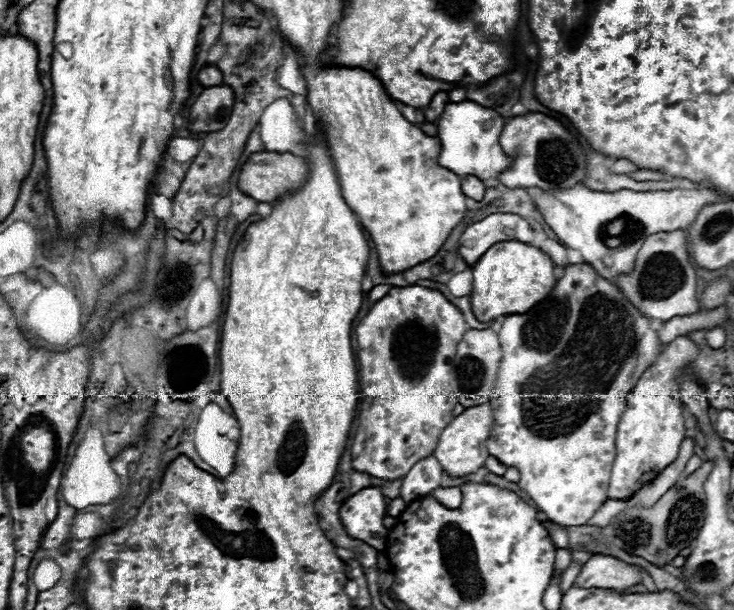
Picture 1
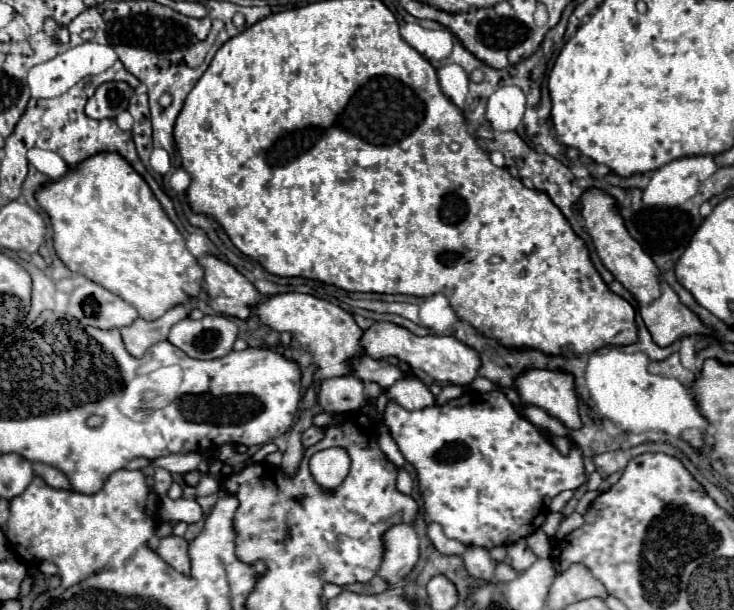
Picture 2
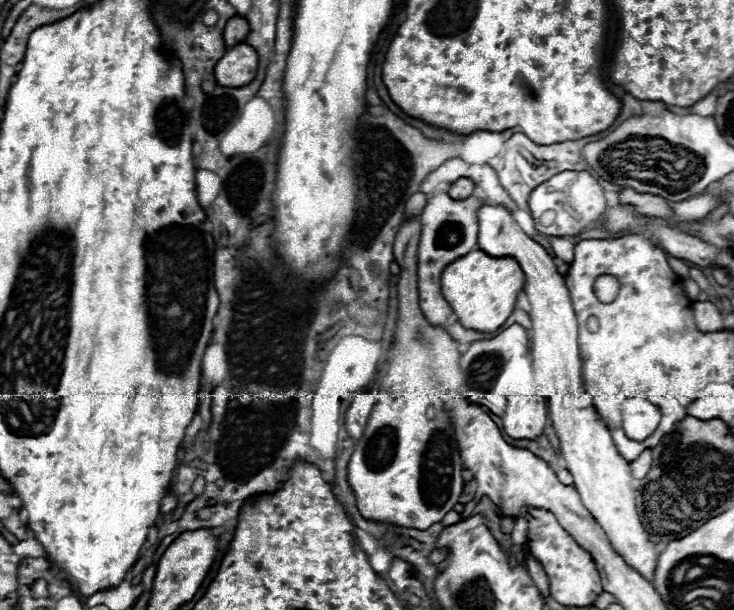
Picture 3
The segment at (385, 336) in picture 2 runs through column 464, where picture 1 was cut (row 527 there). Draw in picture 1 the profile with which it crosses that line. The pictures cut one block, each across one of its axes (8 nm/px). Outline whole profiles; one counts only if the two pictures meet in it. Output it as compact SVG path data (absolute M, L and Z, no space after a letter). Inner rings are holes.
M378 486L362 488L340 506L340 520L352 538L364 540L376 550L384 550L388 530L382 524L386 498Z

